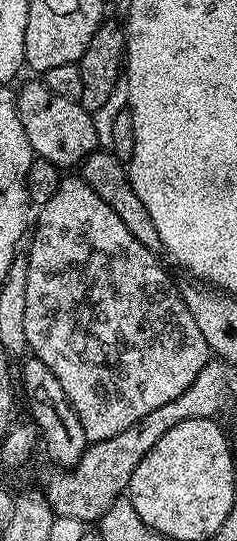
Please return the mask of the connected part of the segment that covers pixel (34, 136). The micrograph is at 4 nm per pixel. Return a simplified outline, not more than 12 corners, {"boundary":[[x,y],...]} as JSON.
{"boundary":[[44,82],[16,92],[34,156],[76,168],[98,150],[93,116]]}

